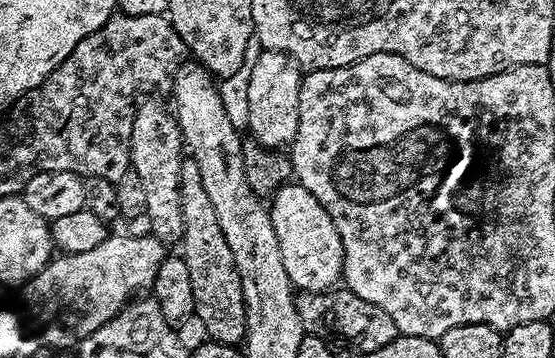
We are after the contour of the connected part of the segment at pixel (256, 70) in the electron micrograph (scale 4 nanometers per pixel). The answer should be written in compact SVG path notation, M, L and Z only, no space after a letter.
M263 50L258 60L248 67L248 117L245 126L250 126L249 134L261 147L282 149L294 142L298 128L298 106L300 105L300 85L302 75L299 68L279 51Z

